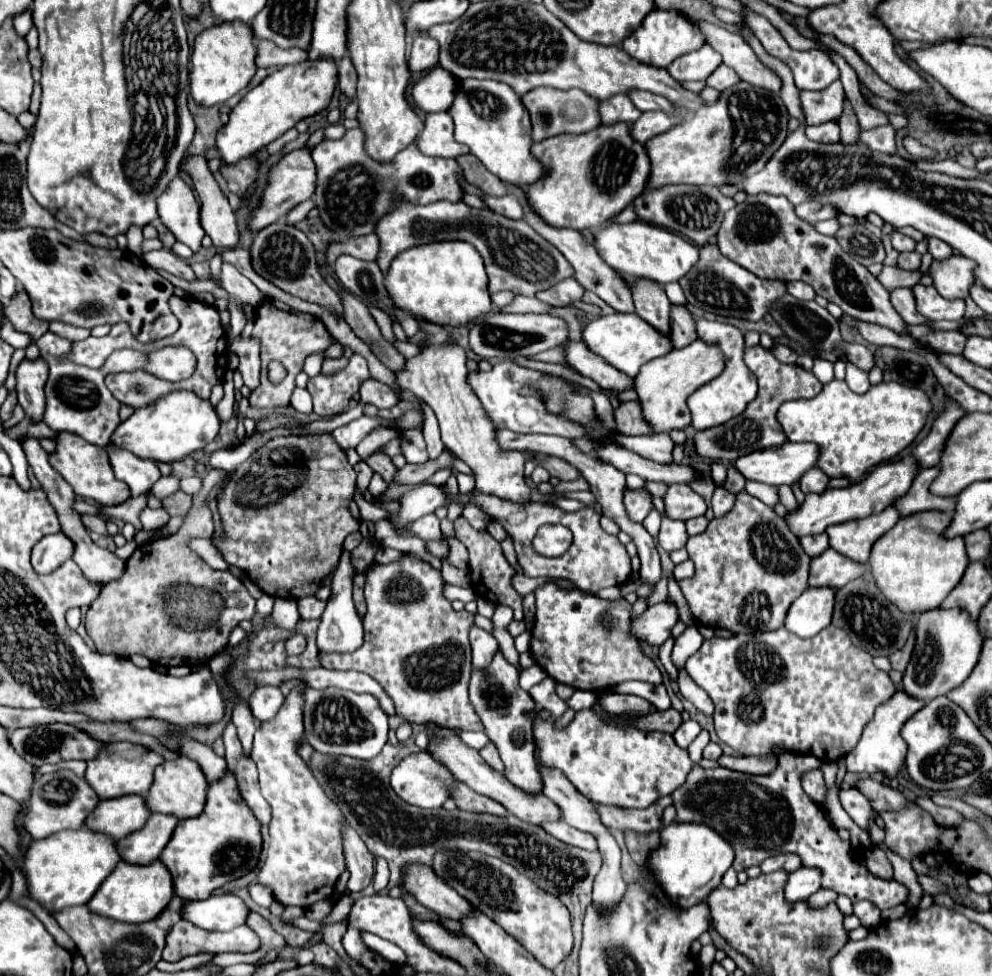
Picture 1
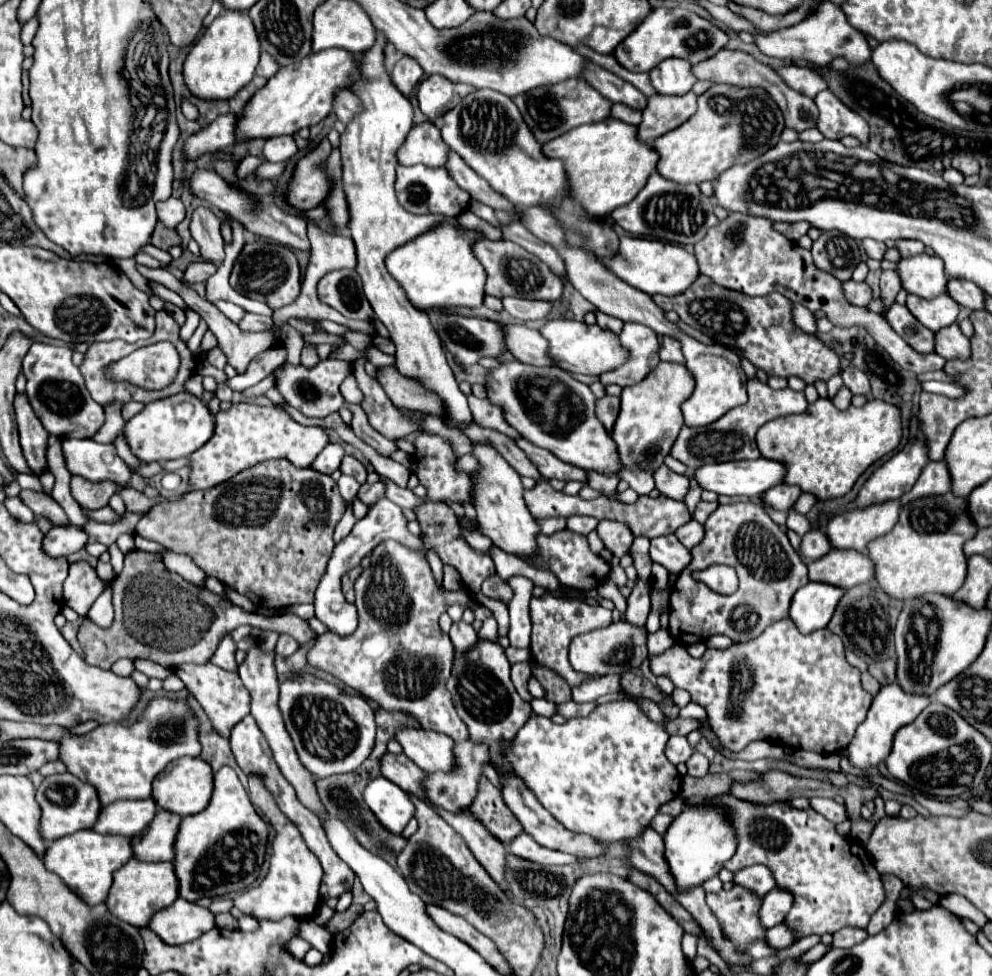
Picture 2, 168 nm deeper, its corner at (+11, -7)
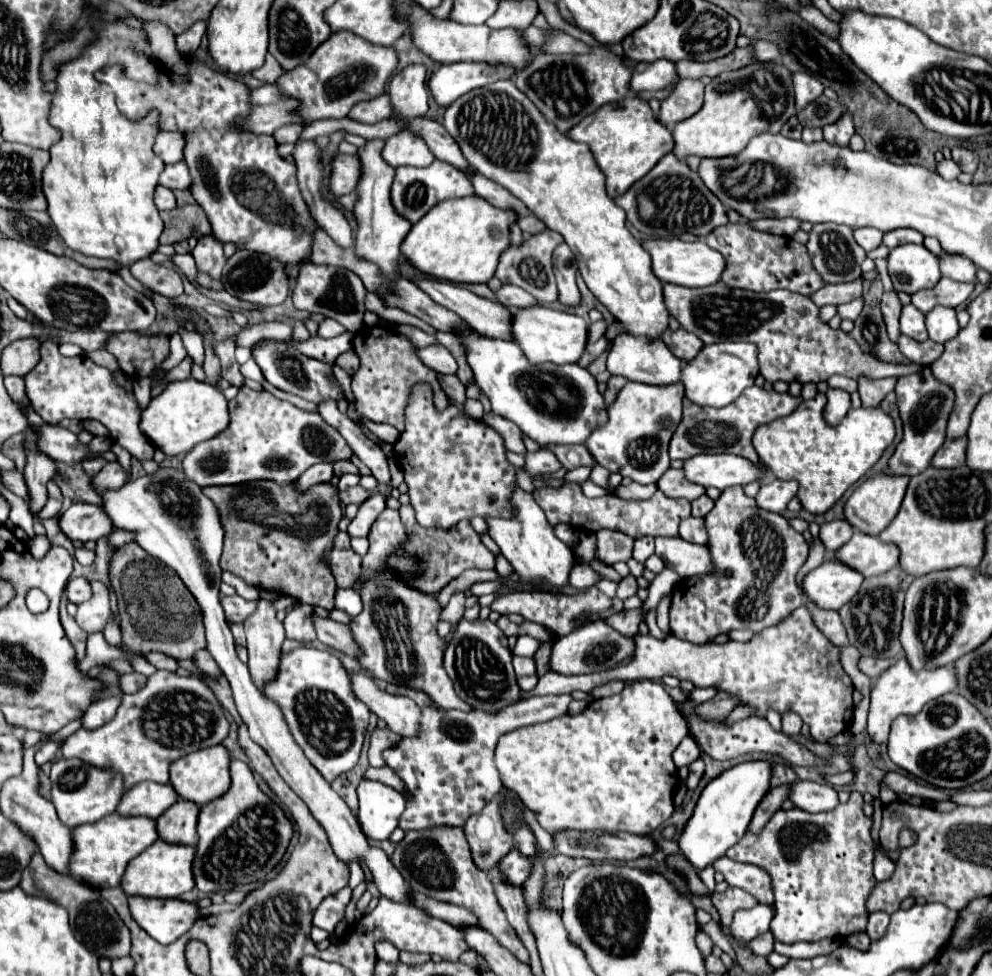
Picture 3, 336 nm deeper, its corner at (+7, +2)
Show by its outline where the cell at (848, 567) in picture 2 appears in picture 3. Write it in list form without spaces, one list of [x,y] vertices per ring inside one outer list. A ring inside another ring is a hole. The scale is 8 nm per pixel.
[[[856,530],[852,540],[836,552],[836,558],[868,578],[868,576],[884,574],[886,570],[898,566],[900,554],[898,554],[898,546],[886,544],[878,536],[862,534]]]

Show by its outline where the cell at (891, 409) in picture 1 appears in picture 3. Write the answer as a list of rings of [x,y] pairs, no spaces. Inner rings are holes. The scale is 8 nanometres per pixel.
[[[816,394],[812,400],[802,400],[794,414],[758,426],[752,438],[760,462],[778,480],[796,480],[800,484],[796,496],[802,508],[810,514],[826,514],[842,494],[878,462],[882,452],[894,442],[896,434],[892,418],[880,408],[852,408],[840,426],[834,428],[822,418],[824,406],[824,394]]]

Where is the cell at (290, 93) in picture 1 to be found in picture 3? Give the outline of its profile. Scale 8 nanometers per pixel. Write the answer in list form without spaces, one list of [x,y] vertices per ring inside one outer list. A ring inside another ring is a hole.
[[[350,32],[332,34],[316,52],[292,72],[284,72],[278,78],[278,88],[286,96],[294,96],[302,102],[298,114],[306,122],[322,118],[346,118],[350,108],[362,100],[376,98],[386,92],[386,82],[398,66],[398,54],[394,46],[374,46],[364,38]]]

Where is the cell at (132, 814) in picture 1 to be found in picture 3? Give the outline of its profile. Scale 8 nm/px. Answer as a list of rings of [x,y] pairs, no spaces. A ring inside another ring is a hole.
[[[140,782],[132,786],[118,804],[118,814],[122,816],[148,816],[158,818],[164,810],[168,810],[178,800],[176,790],[170,784],[156,782]]]

